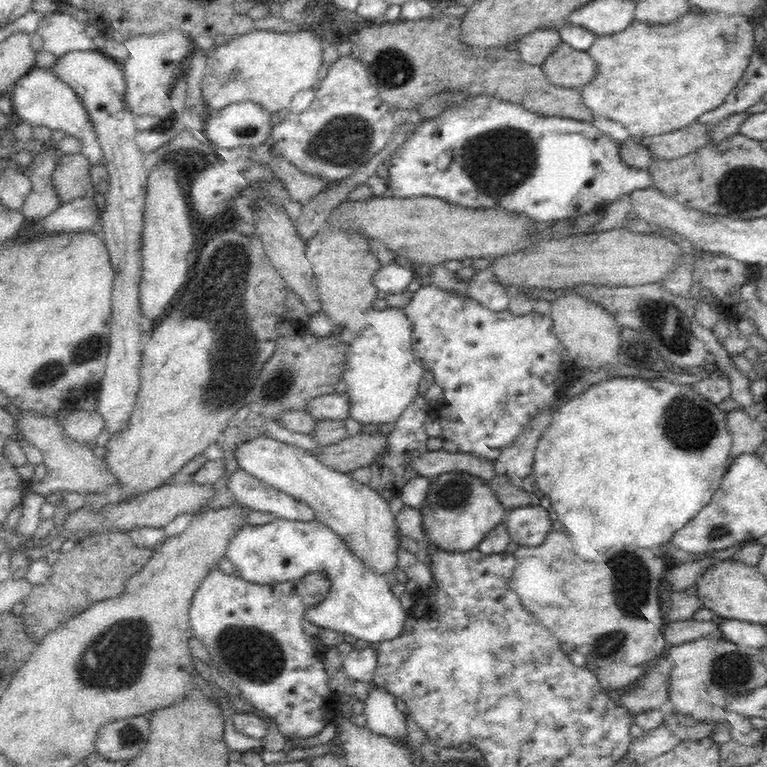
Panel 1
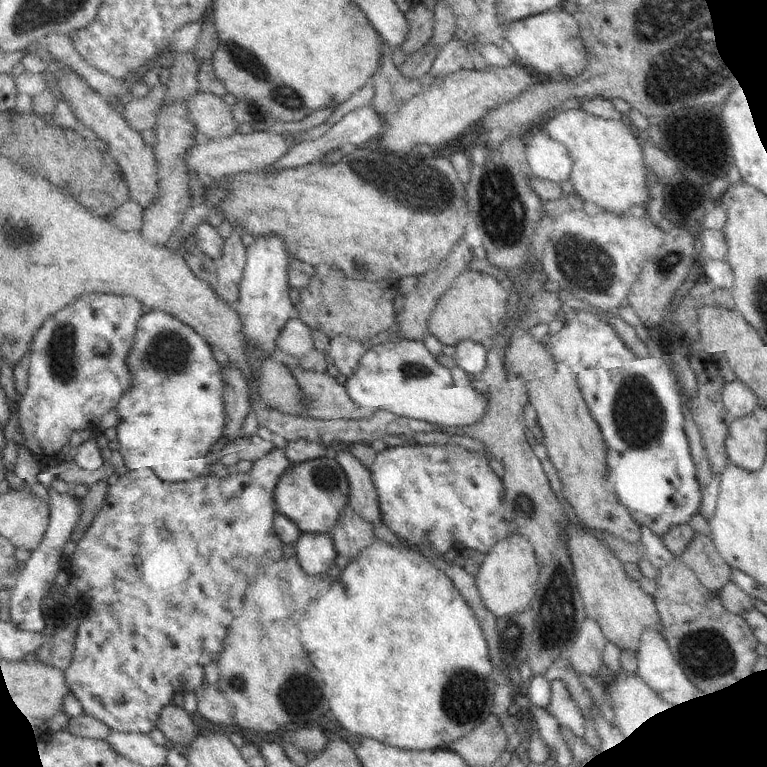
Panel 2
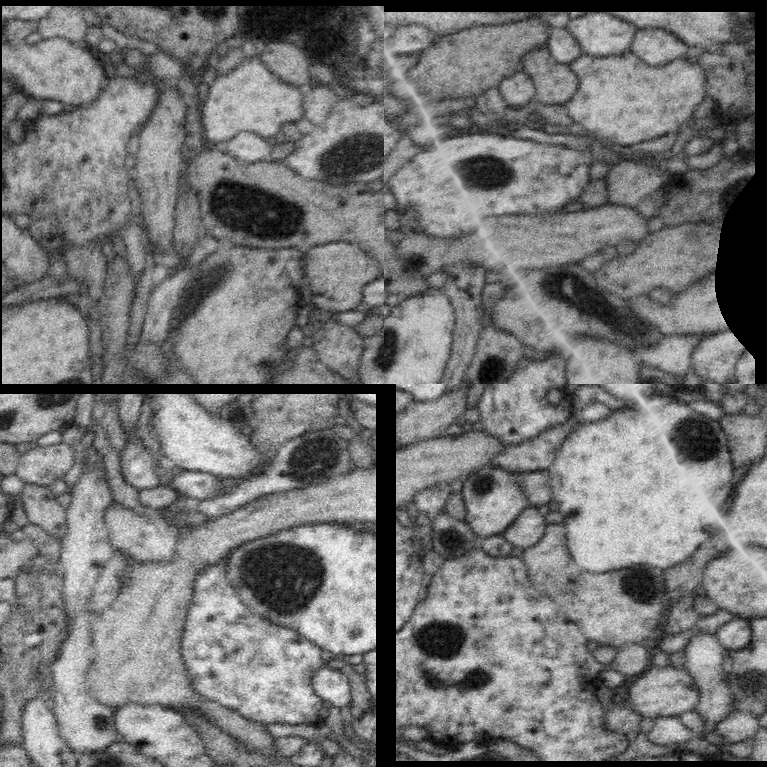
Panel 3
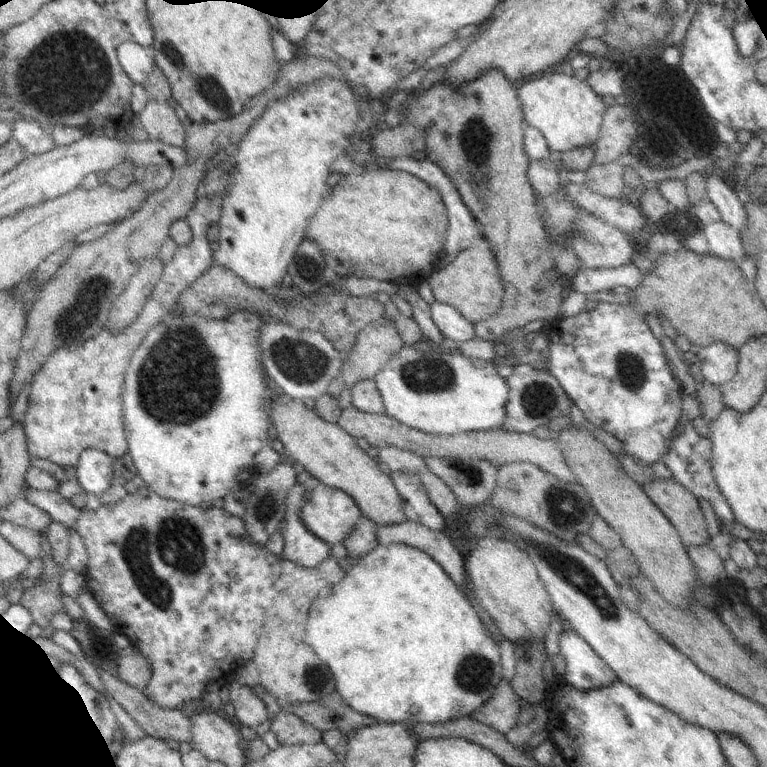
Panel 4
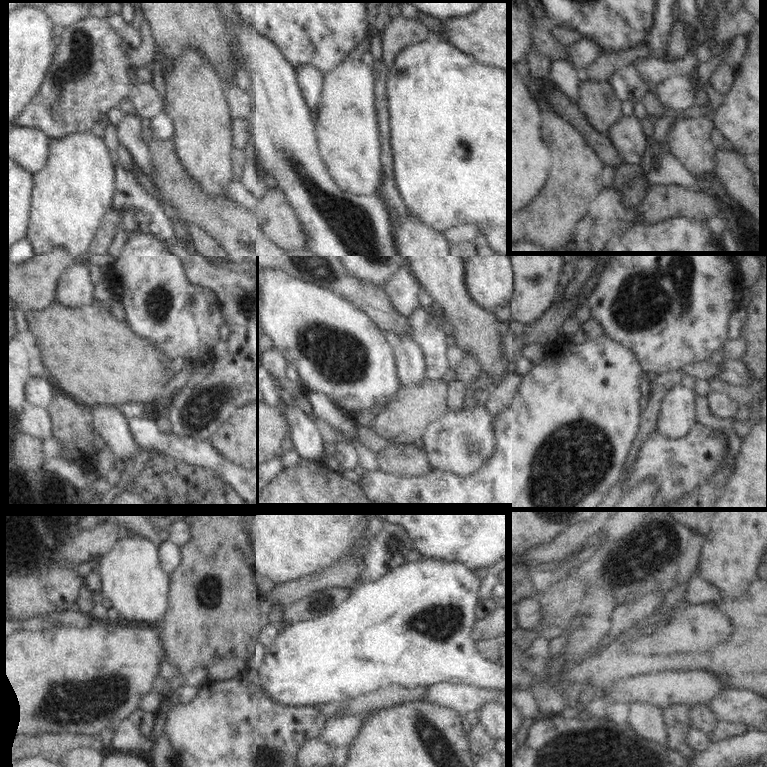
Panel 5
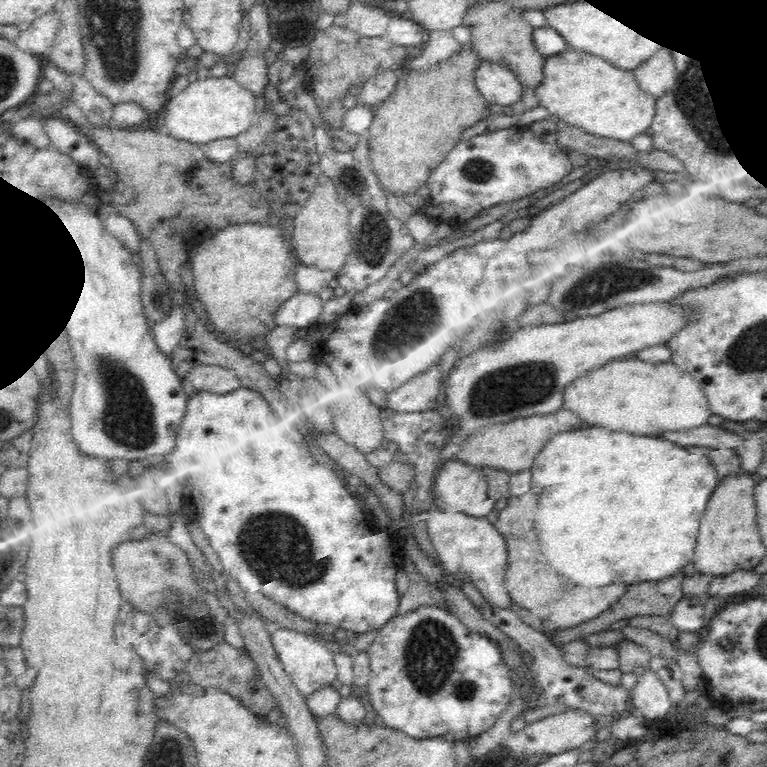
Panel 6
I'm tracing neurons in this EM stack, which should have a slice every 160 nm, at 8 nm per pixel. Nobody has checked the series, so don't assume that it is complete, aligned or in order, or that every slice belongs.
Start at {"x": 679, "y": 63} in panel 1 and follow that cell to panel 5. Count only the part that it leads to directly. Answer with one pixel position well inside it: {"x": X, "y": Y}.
{"x": 70, "y": 196}

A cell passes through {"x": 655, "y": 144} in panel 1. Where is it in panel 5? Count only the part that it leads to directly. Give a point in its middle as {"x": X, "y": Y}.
{"x": 246, "y": 237}

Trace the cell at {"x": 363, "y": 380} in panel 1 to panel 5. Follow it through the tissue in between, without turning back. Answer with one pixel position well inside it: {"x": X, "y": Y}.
{"x": 337, "y": 349}

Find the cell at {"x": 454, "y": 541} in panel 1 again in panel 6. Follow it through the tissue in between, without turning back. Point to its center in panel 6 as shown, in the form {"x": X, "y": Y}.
{"x": 460, "y": 490}

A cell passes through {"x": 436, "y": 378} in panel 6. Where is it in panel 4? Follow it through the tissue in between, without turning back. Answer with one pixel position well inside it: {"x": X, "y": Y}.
{"x": 365, "y": 397}

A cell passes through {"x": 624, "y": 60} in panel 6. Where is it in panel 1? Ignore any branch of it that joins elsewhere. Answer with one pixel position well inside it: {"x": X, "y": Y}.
{"x": 610, "y": 14}

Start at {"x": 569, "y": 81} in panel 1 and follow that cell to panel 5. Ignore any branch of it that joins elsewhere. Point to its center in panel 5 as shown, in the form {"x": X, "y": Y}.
{"x": 32, "y": 285}

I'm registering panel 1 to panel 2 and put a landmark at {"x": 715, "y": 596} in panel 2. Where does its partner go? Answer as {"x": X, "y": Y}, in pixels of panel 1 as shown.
{"x": 697, "y": 159}

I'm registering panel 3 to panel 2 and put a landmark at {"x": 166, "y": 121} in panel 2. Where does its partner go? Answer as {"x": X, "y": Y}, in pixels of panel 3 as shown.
{"x": 45, "y": 492}

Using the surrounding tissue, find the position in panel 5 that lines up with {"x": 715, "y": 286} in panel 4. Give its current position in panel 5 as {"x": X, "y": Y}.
{"x": 58, "y": 355}

